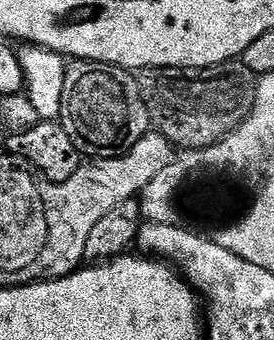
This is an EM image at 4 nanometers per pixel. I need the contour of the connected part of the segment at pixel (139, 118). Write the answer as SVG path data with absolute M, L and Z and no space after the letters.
M75 61L68 66L59 119L80 153L101 159L127 154L152 130L138 78L128 68L115 67L111 63Z

